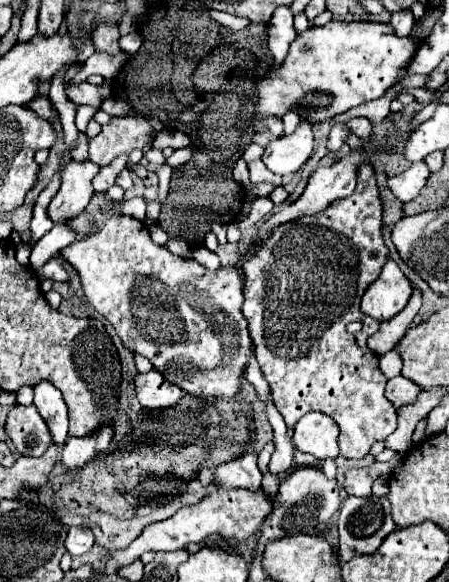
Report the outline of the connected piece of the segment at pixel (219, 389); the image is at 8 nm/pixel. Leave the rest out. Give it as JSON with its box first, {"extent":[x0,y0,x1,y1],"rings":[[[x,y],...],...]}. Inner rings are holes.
{"extent":[59,193,253,399],"rings":[[[95,193],[83,215],[77,215],[67,223],[77,231],[85,231],[87,239],[75,241],[59,251],[59,255],[77,271],[87,303],[115,327],[127,349],[147,357],[173,385],[201,399],[235,399],[245,367],[253,357],[253,341],[241,313],[243,279],[239,267],[209,271],[195,259],[183,259],[169,253],[163,245],[151,241],[143,221],[121,213],[109,215],[105,209],[113,203],[115,201],[105,193]]]}

